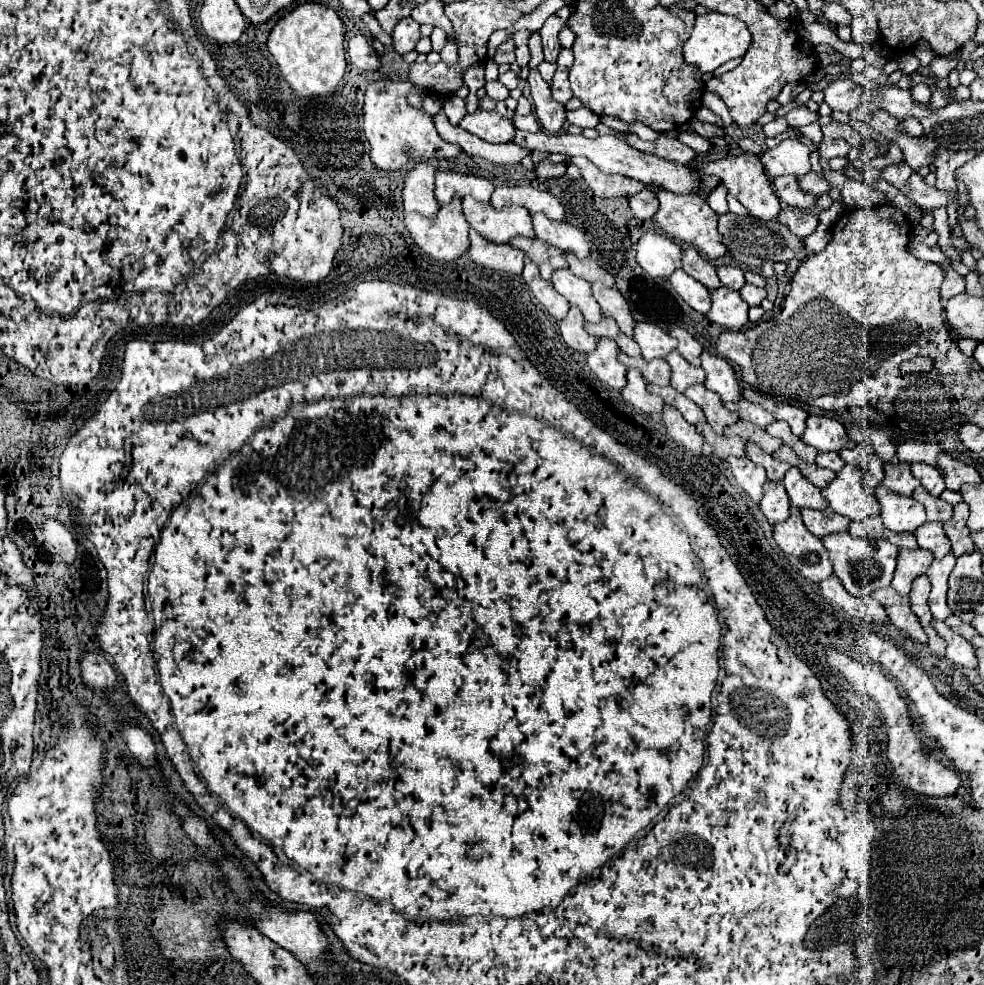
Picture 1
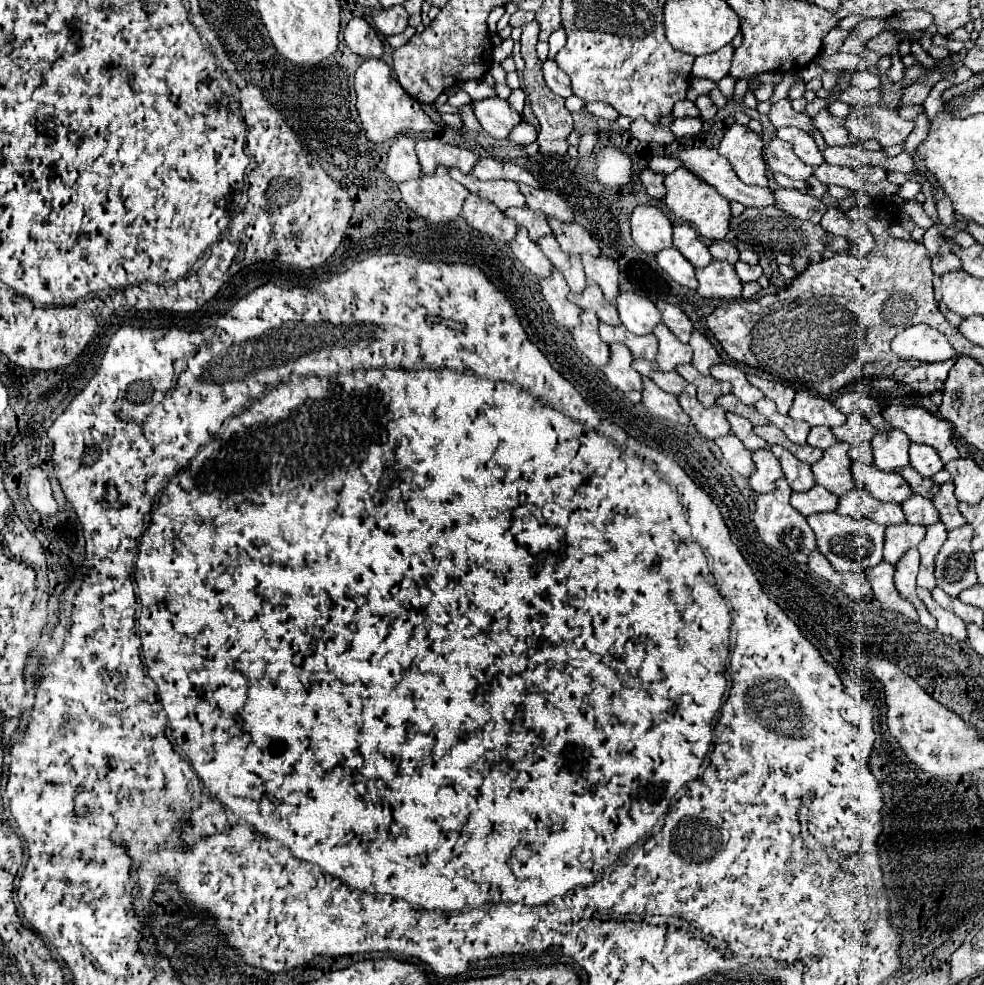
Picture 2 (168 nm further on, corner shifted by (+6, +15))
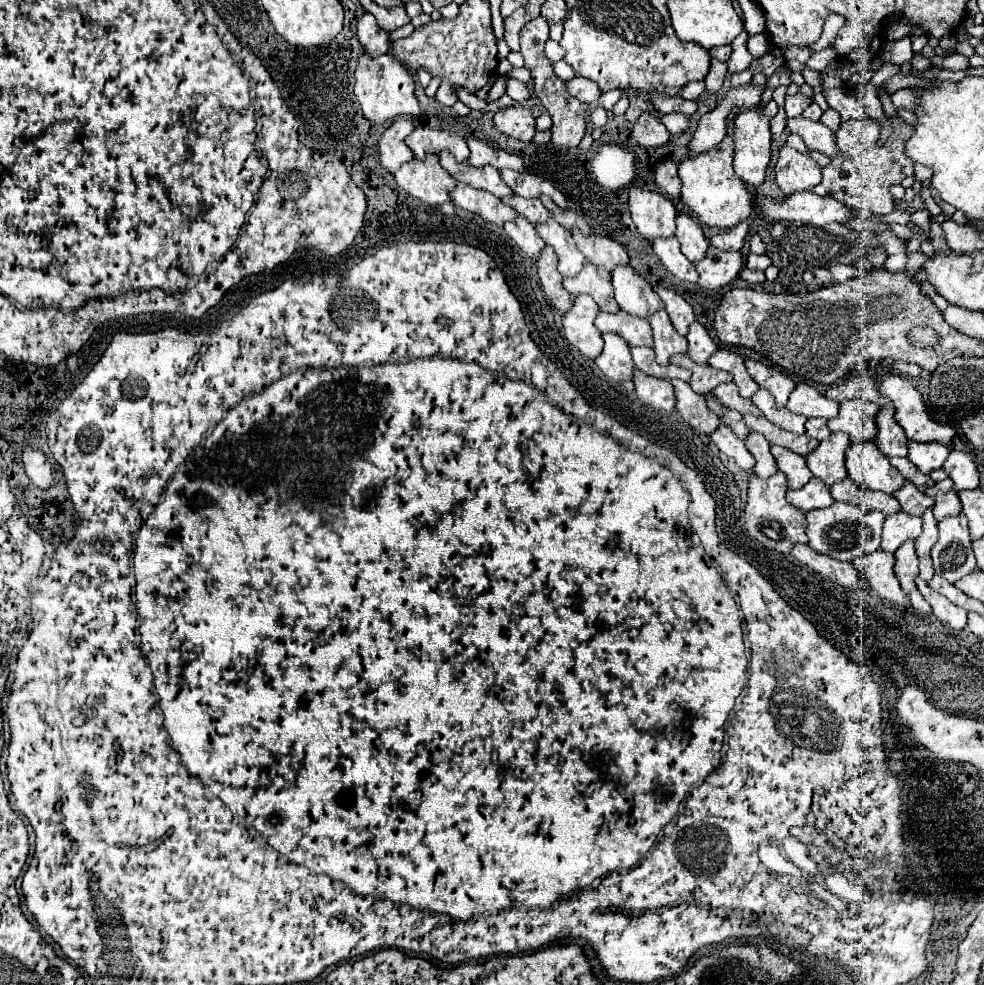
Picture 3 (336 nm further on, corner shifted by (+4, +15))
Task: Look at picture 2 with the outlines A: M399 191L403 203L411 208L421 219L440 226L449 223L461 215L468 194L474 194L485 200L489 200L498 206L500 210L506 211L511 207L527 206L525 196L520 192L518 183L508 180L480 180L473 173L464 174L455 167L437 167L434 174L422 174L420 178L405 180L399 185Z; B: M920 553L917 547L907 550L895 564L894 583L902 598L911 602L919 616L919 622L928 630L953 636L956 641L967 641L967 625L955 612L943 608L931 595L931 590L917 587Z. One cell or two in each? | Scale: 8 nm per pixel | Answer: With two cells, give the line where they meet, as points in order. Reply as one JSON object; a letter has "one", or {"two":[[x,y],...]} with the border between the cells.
{"A":{"two":[[447,168],[448,173],[471,193]]},"B":{"two":[[917,587],[916,594],[935,620],[937,628]]}}

